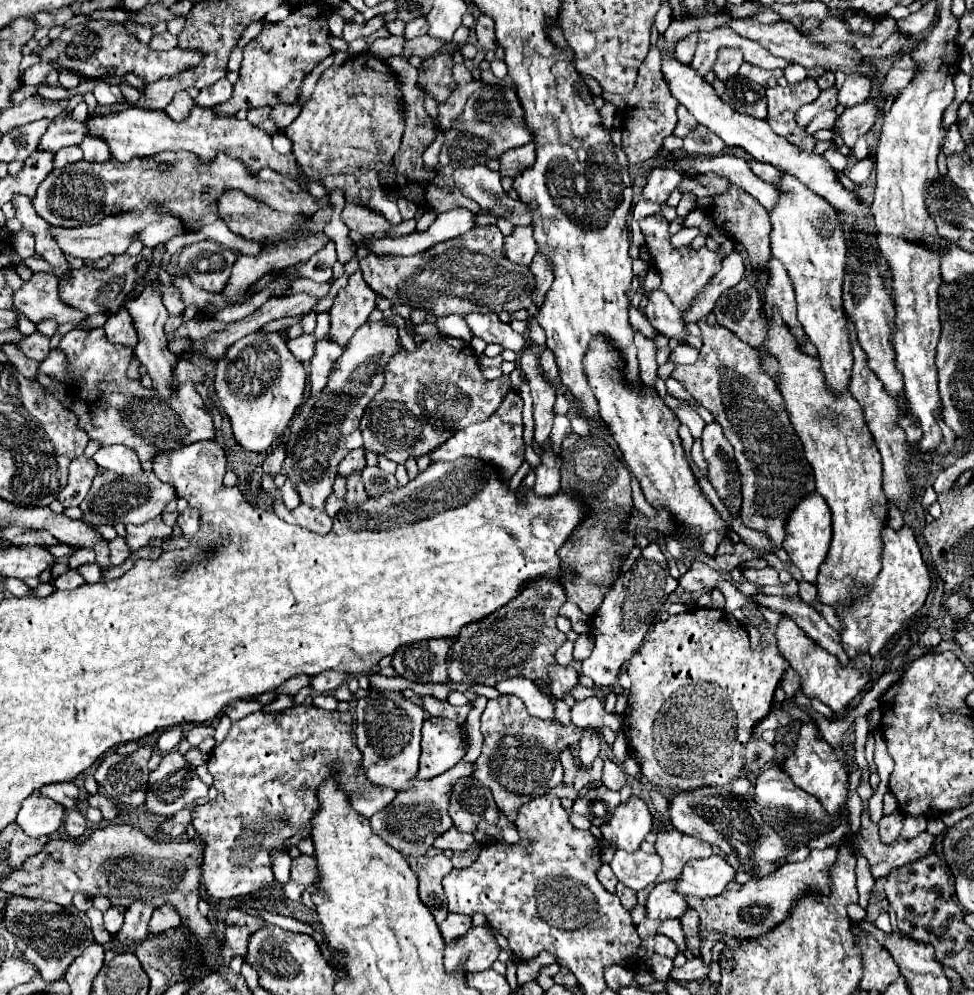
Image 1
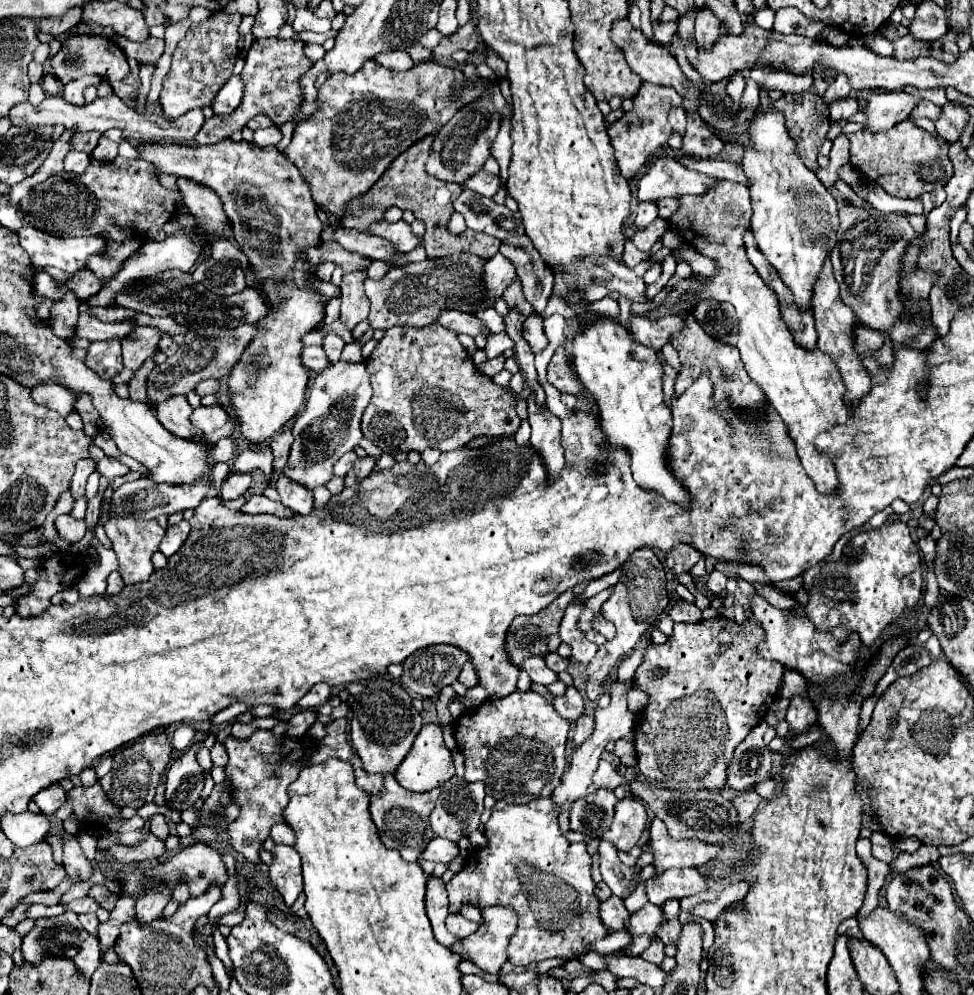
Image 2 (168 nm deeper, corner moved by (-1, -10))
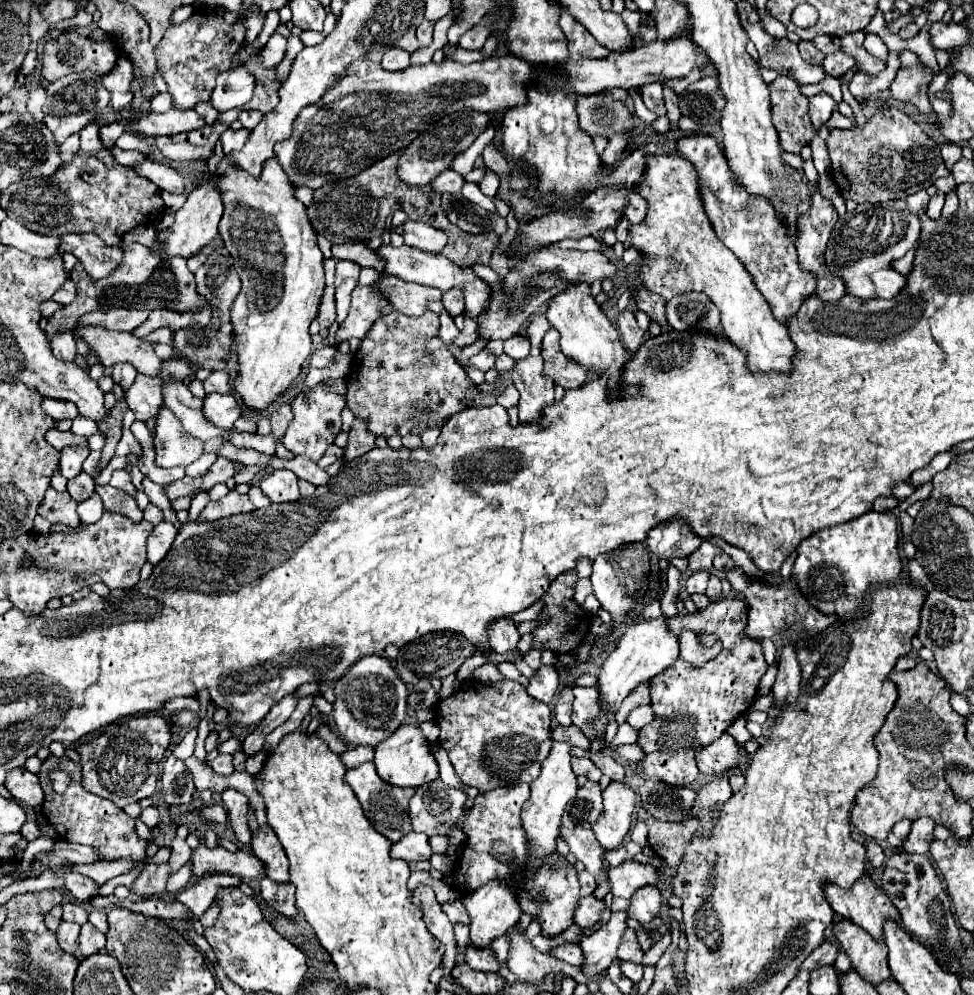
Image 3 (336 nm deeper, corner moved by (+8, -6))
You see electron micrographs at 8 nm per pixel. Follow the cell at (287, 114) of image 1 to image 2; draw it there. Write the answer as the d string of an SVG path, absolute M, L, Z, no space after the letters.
M277 126L255 130L255 136L253 136L253 144L257 146L277 146L279 140L281 140L281 130Z

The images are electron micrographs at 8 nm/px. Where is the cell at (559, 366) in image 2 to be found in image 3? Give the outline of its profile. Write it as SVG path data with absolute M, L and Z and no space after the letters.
M550 328L548 334L544 336L542 342L542 356L544 356L544 374L550 376L554 380L554 384L562 386L564 390L572 390L578 388L586 382L588 378L588 370L584 366L580 366L578 362L566 358L560 350L560 334L558 330Z

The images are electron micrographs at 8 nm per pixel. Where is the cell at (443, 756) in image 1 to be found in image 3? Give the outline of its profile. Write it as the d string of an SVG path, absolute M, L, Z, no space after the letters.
M400 726L398 730L394 730L390 738L386 738L386 742L380 742L374 752L374 764L376 764L378 776L382 776L388 784L402 786L402 788L404 786L418 788L438 778L438 764L418 726Z

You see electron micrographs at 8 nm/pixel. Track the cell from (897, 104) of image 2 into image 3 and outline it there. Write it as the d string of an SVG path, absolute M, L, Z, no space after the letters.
M902 66L898 70L892 86L890 86L892 88L892 98L914 104L928 120L934 120L936 112L932 110L932 106L928 102L928 94L926 94L932 78L934 78L934 72L928 66L924 66L924 68Z

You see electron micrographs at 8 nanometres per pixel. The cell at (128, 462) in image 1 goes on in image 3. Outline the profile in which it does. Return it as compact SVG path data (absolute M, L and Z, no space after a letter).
M54 424L48 432L46 432L46 442L50 442L50 446L54 446L56 450L62 450L64 446L72 446L72 444L86 444L86 436L76 436L70 430L62 432L58 430L58 426Z

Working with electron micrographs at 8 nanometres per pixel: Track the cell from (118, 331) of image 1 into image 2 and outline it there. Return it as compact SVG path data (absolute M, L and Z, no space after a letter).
M135 326L135 330L121 342L125 368L137 370L155 352L157 348L155 344L159 342L159 338L161 338L161 332L157 328Z

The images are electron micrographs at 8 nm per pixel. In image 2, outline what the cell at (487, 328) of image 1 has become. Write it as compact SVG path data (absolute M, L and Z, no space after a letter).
M447 310L439 316L437 320L441 326L449 328L449 330L455 330L457 334L467 334L467 336L477 336L477 334L485 334L485 336L491 336L489 328L485 326L483 320L479 320L475 314L465 314L465 312L459 312L459 310Z

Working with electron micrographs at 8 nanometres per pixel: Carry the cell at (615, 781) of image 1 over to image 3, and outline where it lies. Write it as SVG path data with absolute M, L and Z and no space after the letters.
M582 756L582 758L574 758L572 768L574 768L574 774L576 774L576 776L586 776L586 778L592 780L592 782L598 782L600 776L602 776L602 772L600 772L600 770L598 770L586 756Z

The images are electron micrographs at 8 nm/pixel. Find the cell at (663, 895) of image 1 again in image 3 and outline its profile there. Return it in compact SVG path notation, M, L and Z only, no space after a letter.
M612 912L610 920L600 930L596 930L594 934L580 942L582 956L586 958L586 962L582 964L582 972L588 978L594 978L596 974L610 966L610 962L616 958L616 950L620 946L624 930L626 930L626 912Z

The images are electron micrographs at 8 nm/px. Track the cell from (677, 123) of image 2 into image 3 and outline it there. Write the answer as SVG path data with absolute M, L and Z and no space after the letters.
M648 84L644 88L640 88L642 92L642 100L648 106L648 110L652 110L656 116L666 116L666 108L664 108L664 100L662 100L662 84Z

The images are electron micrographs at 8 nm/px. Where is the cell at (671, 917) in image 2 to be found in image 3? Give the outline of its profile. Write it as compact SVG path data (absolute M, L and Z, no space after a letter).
M642 886L636 890L634 898L630 898L630 906L626 908L628 916L638 922L650 922L660 910L660 892L656 886Z

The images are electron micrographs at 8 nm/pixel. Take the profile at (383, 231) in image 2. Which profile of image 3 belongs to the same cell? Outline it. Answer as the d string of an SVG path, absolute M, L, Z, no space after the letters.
M406 222L404 240L408 246L424 250L424 252L442 252L442 248L446 246L446 234L422 222Z

